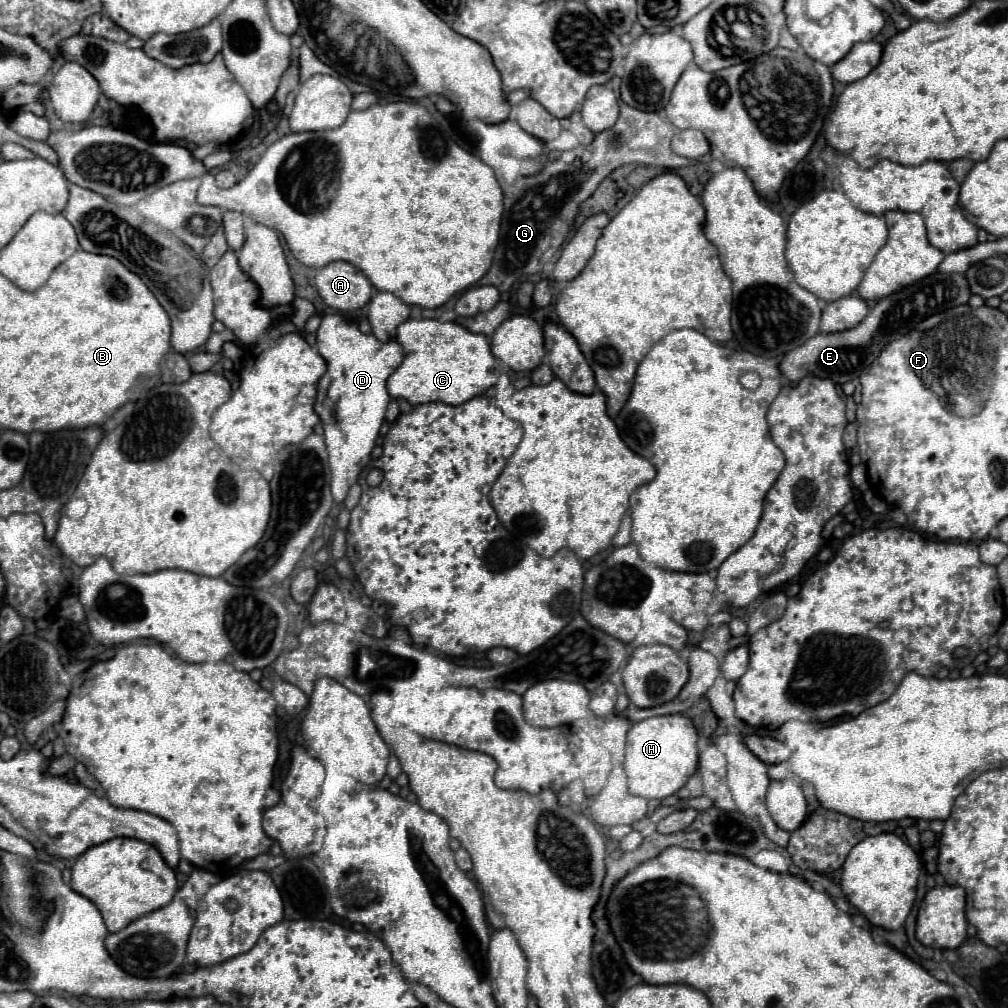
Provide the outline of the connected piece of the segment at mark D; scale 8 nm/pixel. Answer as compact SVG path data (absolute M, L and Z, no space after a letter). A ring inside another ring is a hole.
M340 315L322 317L316 333L316 347L328 369L318 383L314 411L324 427L324 443L328 449L331 471L331 493L336 503L342 503L348 489L356 483L360 471L371 459L386 407L390 403L386 381L402 363L404 353L396 341L382 343L374 335L364 335L356 323L348 323Z

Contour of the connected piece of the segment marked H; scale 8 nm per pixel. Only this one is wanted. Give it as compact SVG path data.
M682 714L662 715L632 723L628 731L628 743L620 761L612 757L612 771L622 769L628 777L628 787L632 795L642 795L646 799L664 799L674 795L688 779L698 771L698 733L692 719Z

